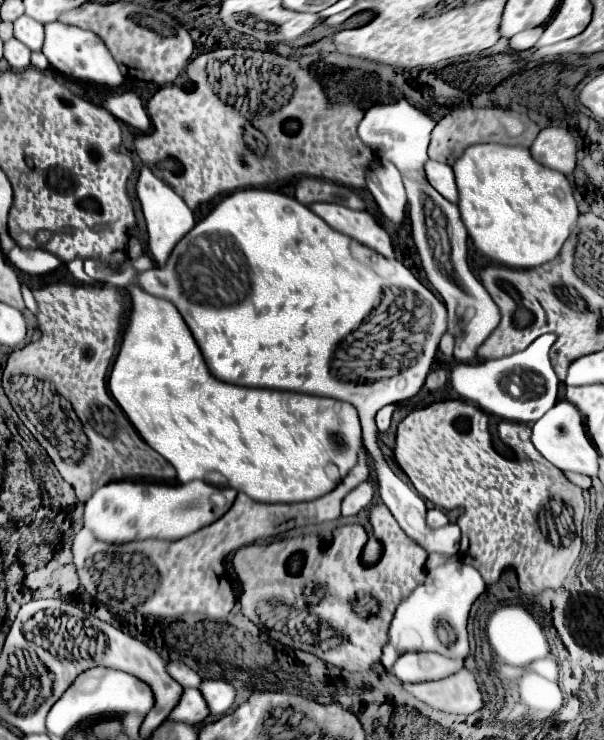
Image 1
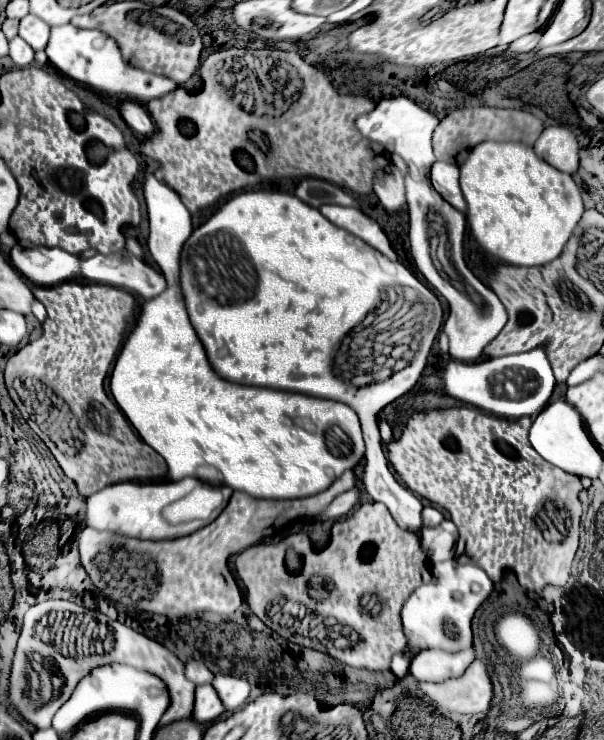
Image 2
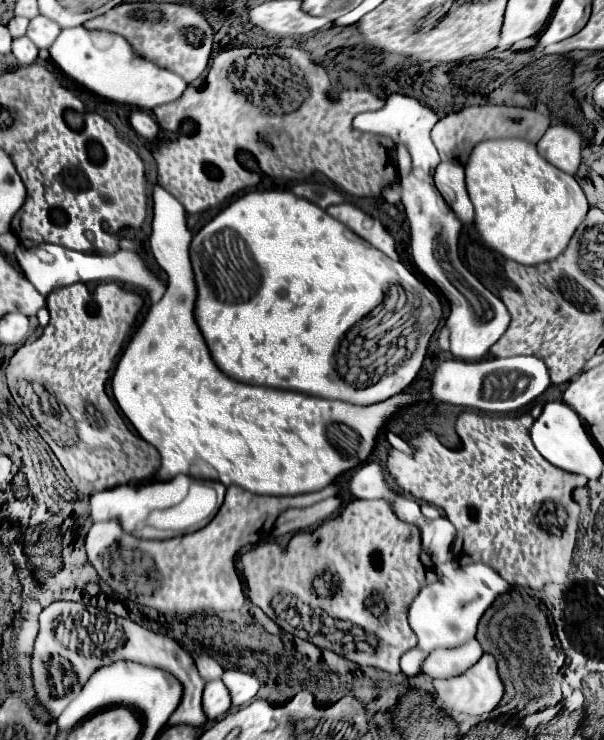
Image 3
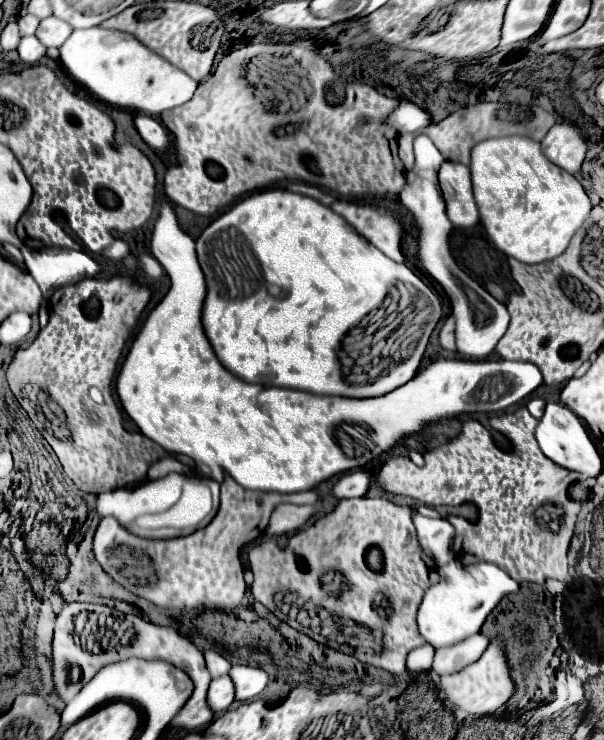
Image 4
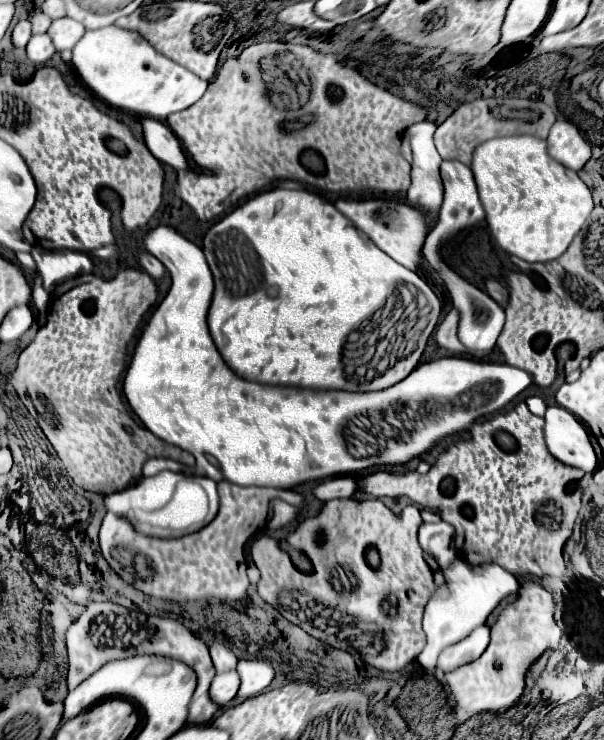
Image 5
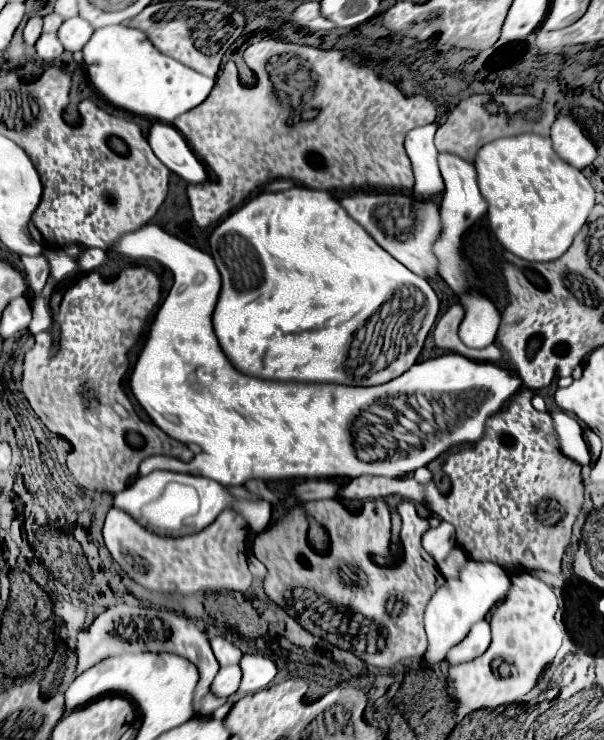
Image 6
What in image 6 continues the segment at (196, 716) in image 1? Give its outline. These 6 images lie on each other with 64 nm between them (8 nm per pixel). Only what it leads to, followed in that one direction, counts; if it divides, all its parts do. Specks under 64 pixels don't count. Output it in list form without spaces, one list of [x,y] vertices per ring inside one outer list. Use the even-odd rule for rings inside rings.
[[[238,664],[224,666],[224,668],[220,668],[220,672],[216,674],[216,678],[212,682],[212,692],[216,696],[228,698],[230,694],[234,694],[238,690],[240,678],[242,678],[242,672],[240,672],[240,666]]]

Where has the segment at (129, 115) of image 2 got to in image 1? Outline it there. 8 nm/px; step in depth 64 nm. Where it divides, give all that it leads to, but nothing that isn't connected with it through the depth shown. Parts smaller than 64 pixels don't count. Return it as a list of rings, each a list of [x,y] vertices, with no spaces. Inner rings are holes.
[[[122,92],[122,94],[114,94],[110,98],[106,98],[102,102],[102,106],[112,112],[116,118],[120,118],[122,122],[126,122],[128,126],[140,130],[140,132],[148,132],[150,130],[150,118],[146,114],[146,108],[140,100],[140,96],[136,92]]]

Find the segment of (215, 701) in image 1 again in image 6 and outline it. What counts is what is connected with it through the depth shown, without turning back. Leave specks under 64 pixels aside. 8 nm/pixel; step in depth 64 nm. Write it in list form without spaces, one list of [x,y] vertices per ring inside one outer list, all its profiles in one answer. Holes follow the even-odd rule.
[[[244,654],[240,660],[240,668],[242,668],[240,694],[254,694],[266,688],[276,676],[276,664],[268,656],[260,654]]]

